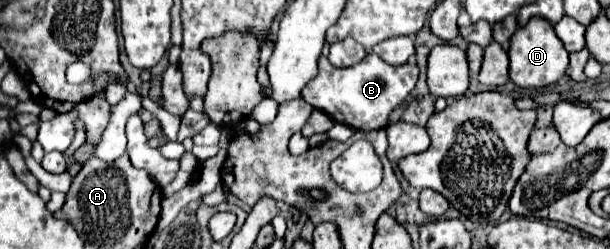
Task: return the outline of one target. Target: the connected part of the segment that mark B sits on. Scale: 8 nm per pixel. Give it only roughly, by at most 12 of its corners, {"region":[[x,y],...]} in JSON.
{"region":[[367,53],[319,75],[301,97],[363,133],[387,127],[413,91],[415,63]]}

